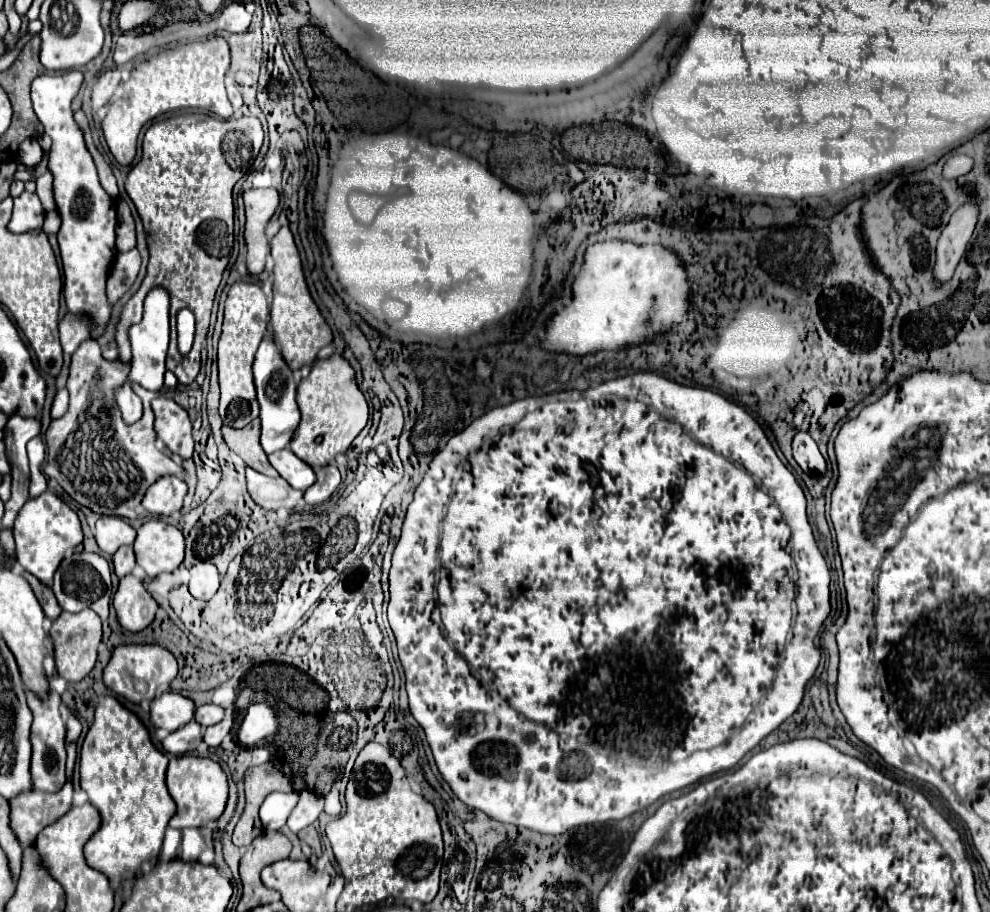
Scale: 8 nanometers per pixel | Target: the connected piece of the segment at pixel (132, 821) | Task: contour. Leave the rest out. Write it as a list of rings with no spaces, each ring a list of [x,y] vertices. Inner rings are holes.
[[[114,696],[100,698],[80,752],[80,786],[102,814],[102,828],[86,844],[84,856],[92,868],[100,870],[110,880],[122,880],[122,874],[126,870],[136,872],[144,860],[156,858],[160,852],[164,830],[170,816],[174,814],[174,800],[164,784],[166,766],[168,758],[152,744],[142,720],[134,712],[124,708]]]

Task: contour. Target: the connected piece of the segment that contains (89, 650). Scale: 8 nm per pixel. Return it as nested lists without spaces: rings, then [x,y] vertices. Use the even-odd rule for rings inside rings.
[[[86,608],[82,612],[76,612],[76,614],[62,612],[58,616],[58,620],[52,622],[50,638],[52,638],[52,648],[54,648],[54,660],[56,660],[58,674],[68,682],[80,682],[96,664],[98,644],[102,640],[100,616],[90,608]]]

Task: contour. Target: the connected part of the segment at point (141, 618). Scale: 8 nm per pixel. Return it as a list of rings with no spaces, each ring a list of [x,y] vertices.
[[[128,574],[118,582],[118,590],[114,594],[114,608],[118,614],[118,622],[126,630],[138,632],[154,620],[158,604],[144,588],[144,582]]]

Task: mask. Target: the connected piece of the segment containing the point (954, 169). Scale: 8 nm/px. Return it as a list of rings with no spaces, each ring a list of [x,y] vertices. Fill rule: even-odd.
[[[954,154],[944,164],[944,178],[960,178],[960,176],[968,174],[972,170],[972,166],[974,166],[974,160],[970,156]]]

